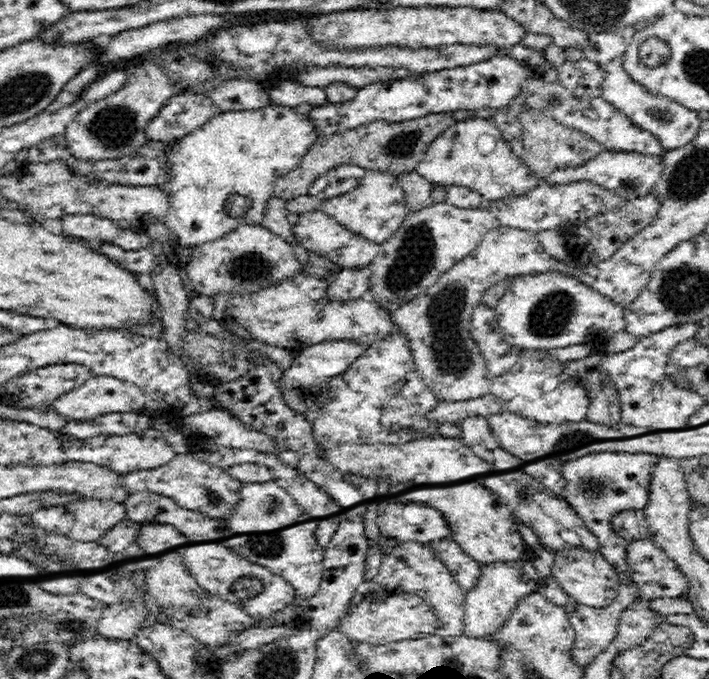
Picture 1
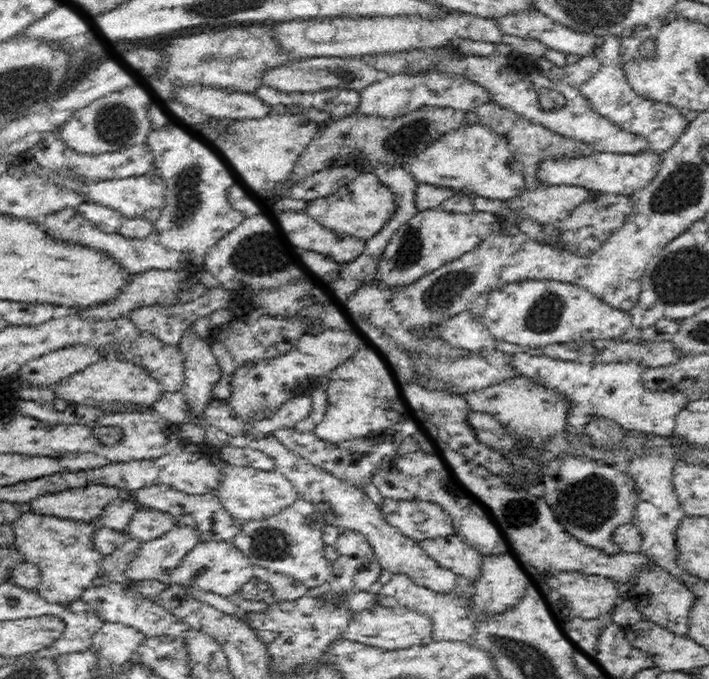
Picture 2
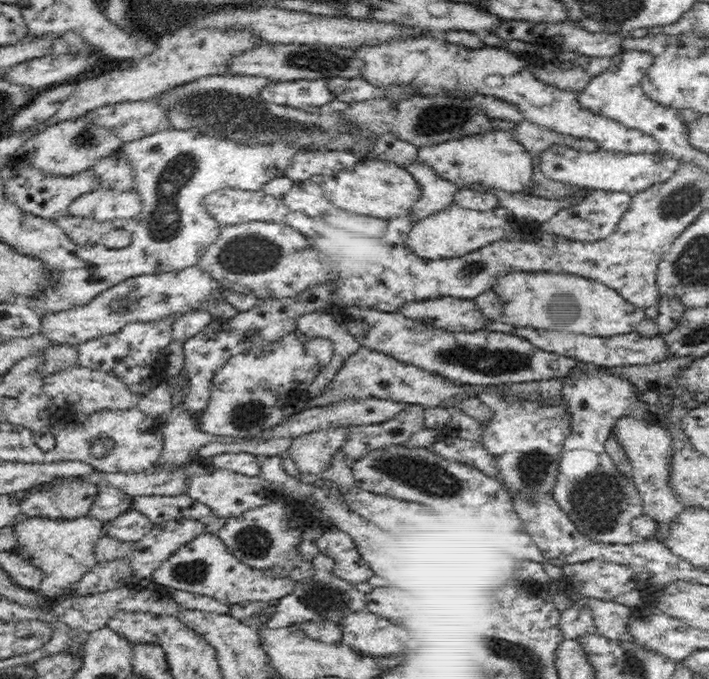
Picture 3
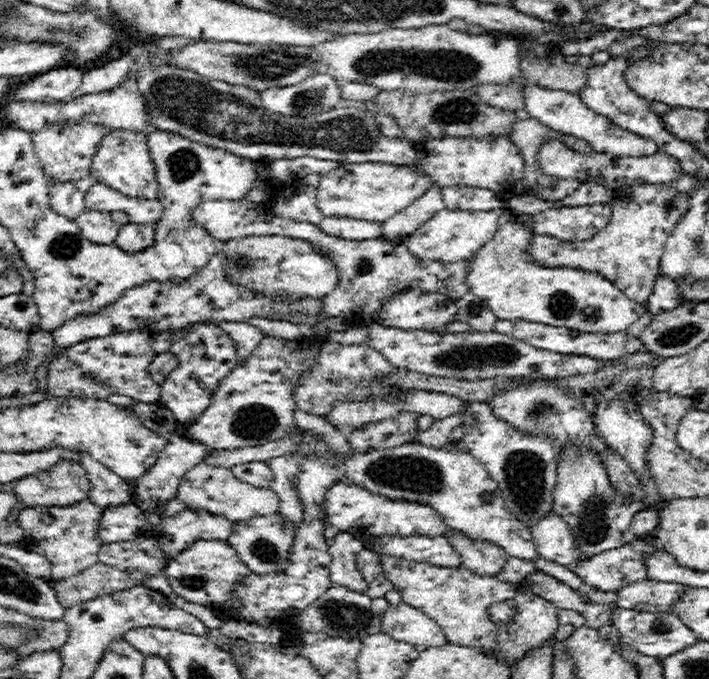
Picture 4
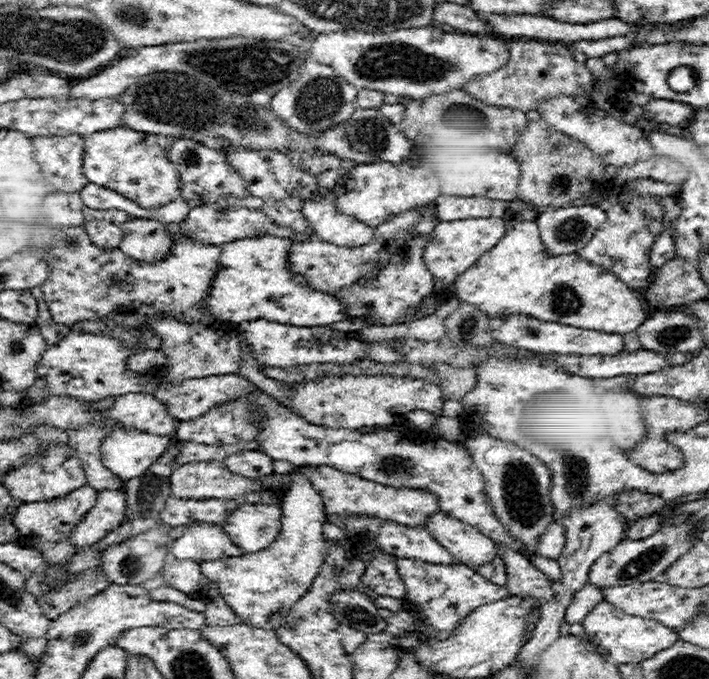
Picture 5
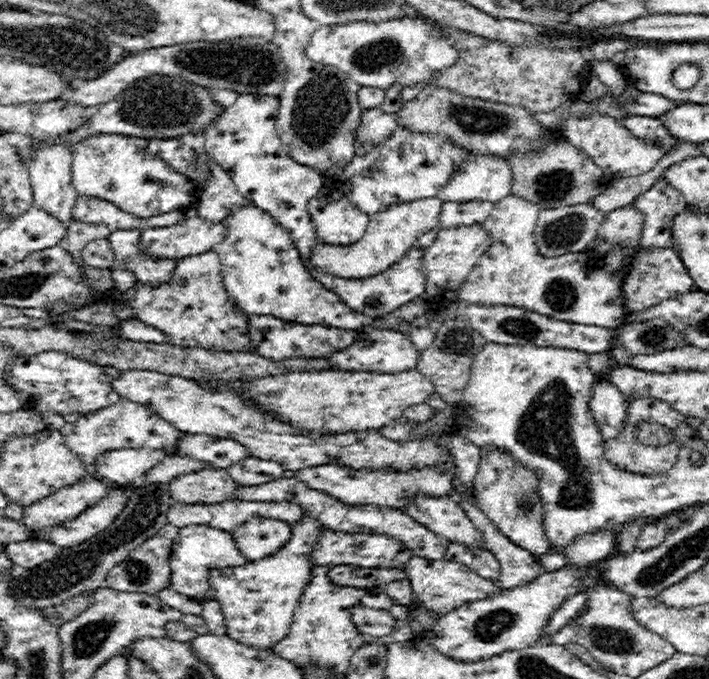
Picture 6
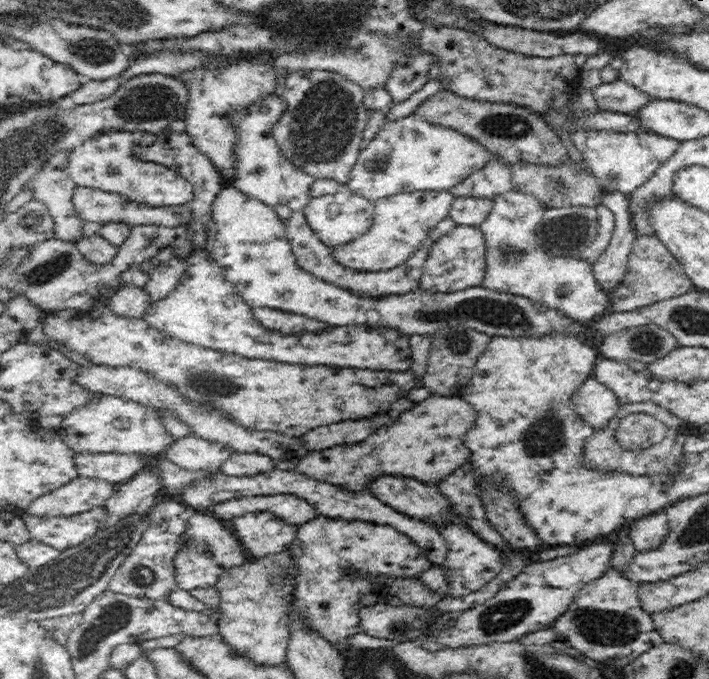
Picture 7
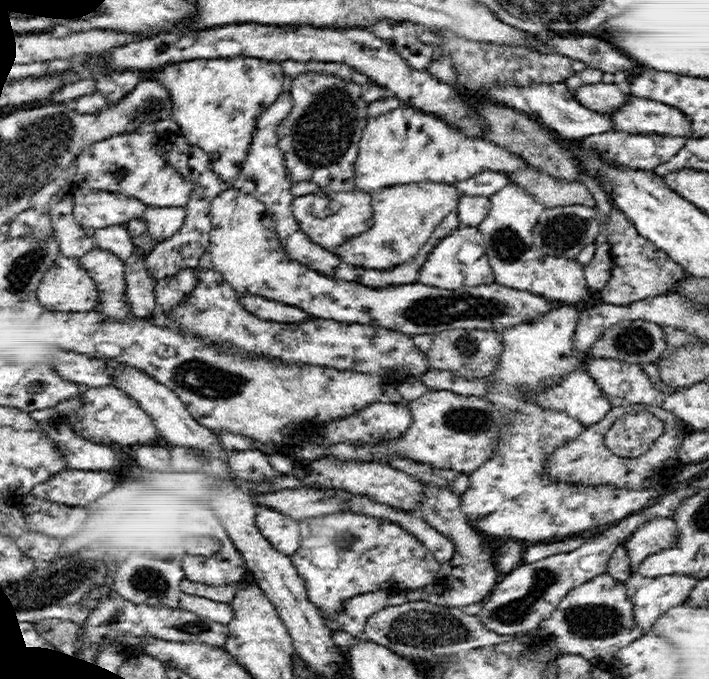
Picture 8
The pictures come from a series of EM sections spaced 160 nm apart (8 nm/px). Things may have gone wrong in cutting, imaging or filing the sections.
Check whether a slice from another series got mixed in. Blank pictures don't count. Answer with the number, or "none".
none

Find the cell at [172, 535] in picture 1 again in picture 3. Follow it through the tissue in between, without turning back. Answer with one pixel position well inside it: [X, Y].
[132, 527]

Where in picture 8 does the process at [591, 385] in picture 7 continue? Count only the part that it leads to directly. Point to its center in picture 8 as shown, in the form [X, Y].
[579, 394]

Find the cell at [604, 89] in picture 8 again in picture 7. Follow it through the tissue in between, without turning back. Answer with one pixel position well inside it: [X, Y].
[619, 98]

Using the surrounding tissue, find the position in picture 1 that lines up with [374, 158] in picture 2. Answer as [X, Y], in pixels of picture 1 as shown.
[383, 156]

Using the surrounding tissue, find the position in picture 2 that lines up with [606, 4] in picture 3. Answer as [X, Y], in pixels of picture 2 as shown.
[595, 4]

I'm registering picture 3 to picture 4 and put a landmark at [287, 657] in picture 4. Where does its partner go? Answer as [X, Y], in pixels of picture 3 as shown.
[275, 639]

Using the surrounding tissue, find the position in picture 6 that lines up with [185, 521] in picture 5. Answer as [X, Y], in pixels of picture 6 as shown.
[191, 529]

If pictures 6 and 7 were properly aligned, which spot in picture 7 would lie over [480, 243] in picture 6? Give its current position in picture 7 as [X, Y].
[484, 237]

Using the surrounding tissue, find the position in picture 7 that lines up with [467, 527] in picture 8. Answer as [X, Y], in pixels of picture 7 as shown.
[466, 525]

